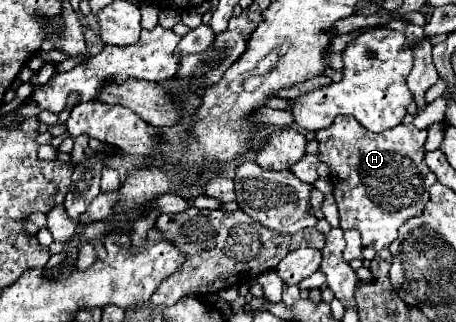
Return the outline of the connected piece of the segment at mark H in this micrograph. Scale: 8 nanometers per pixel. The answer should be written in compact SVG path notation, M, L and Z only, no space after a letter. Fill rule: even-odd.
M336 116L334 122L328 128L322 128L316 132L316 138L320 140L320 158L330 166L330 180L334 184L334 200L338 204L340 212L340 228L356 228L362 234L362 246L384 250L390 248L390 244L398 238L400 226L414 218L422 216L422 210L426 202L430 200L428 188L436 182L436 176L426 168L422 156L424 156L424 142L426 142L426 130L418 130L414 124L410 126L394 126L384 132L370 132L362 124L358 124L352 116Z

